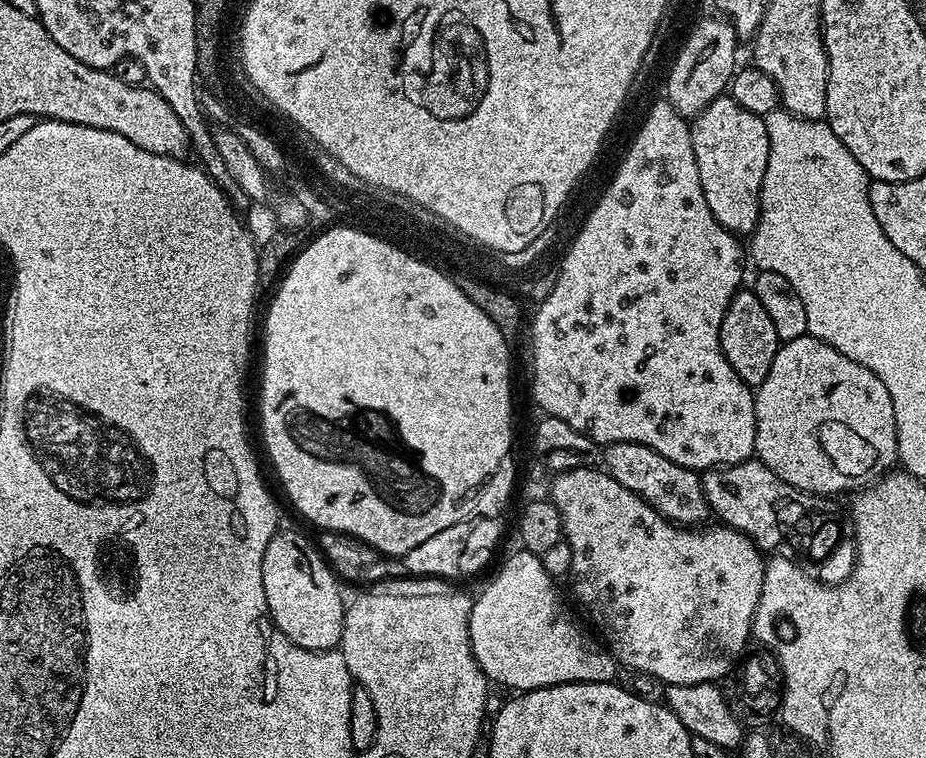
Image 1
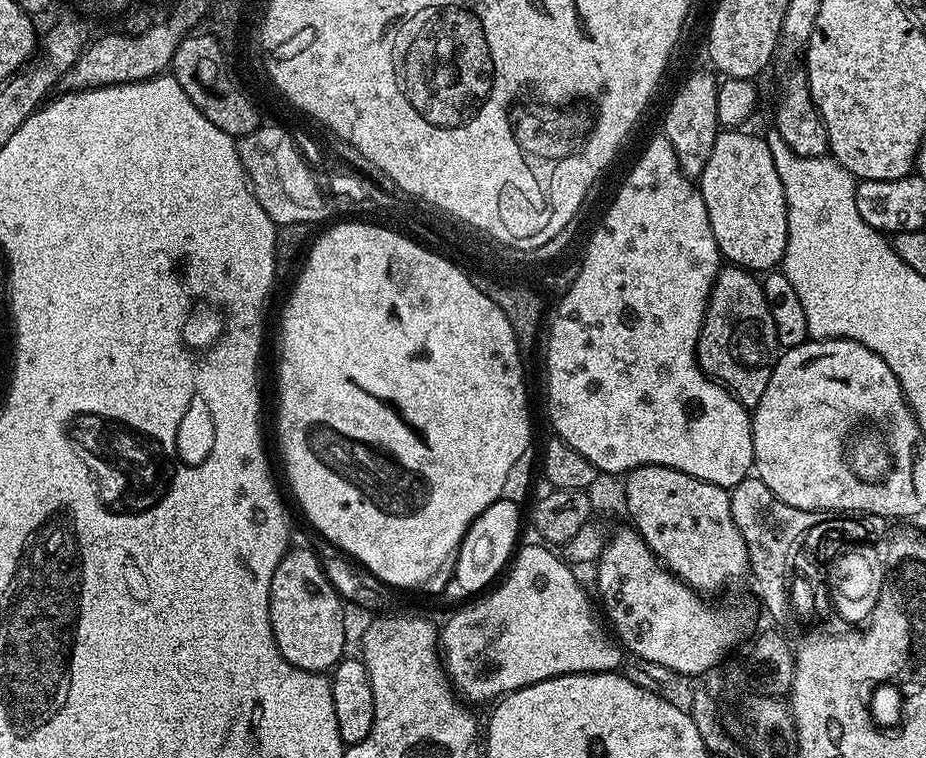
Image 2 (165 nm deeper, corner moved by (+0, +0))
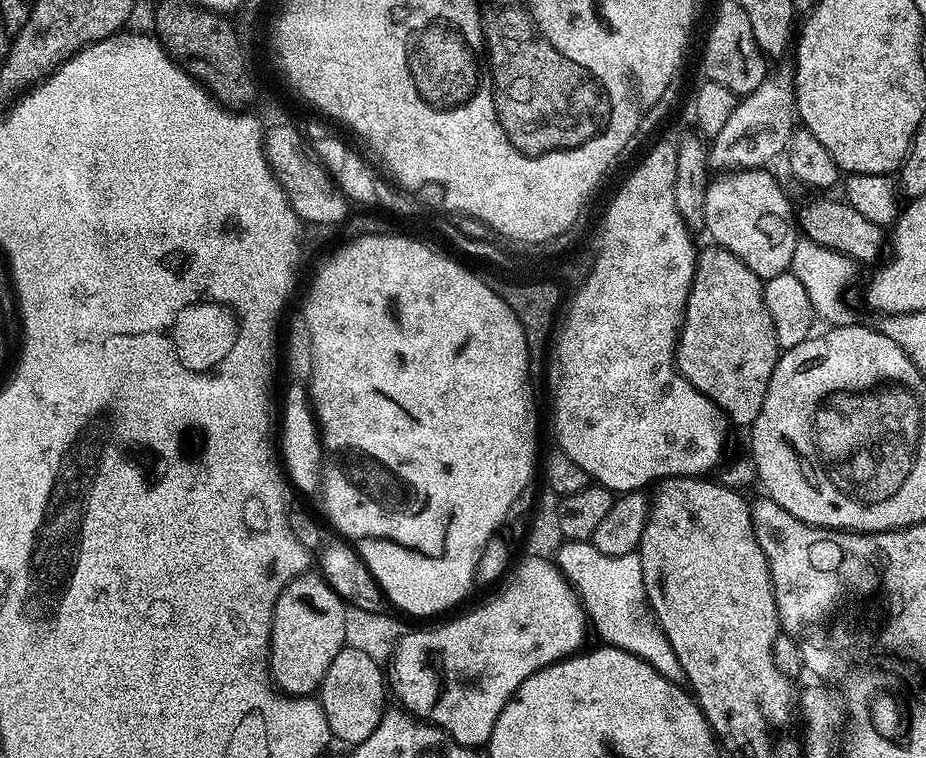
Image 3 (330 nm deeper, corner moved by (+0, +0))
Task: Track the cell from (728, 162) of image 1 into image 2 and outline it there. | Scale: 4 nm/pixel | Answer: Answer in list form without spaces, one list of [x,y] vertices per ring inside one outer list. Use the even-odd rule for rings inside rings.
[[[748,130],[717,131],[714,150],[710,150],[706,170],[702,170],[698,177],[698,187],[702,194],[702,202],[706,202],[710,230],[714,230],[721,257],[729,265],[747,268],[753,274],[767,274],[783,261],[788,237],[786,194],[782,190],[778,170],[774,170],[770,146],[763,135],[751,136]]]

